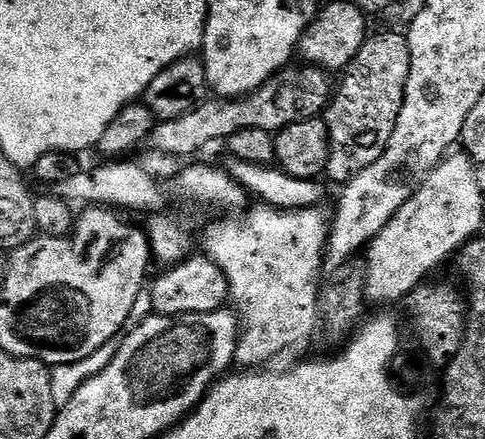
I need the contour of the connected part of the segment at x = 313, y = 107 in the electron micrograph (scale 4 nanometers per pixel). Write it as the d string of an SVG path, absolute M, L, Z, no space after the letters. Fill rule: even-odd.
M317 68L294 69L287 69L271 78L253 94L241 100L223 100L214 96L176 120L158 122L150 134L149 149L186 160L189 154L197 155L210 140L228 139L245 129L260 129L261 132L275 135L292 124L322 118L332 97L331 75Z

